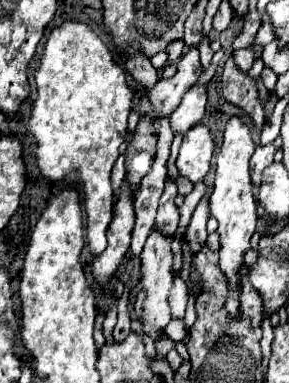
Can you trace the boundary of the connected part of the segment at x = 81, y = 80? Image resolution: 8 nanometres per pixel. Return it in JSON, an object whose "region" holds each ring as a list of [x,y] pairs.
{"region":[[[67,20],[49,32],[43,48],[43,58],[35,70],[37,98],[33,100],[29,132],[37,140],[37,164],[41,174],[53,182],[77,184],[85,196],[87,212],[87,246],[93,254],[99,254],[107,246],[107,226],[113,218],[113,186],[111,168],[119,156],[119,146],[125,142],[127,118],[131,114],[131,100],[135,90],[127,84],[127,74],[113,58],[107,44],[93,32],[93,28],[79,20]]]}

